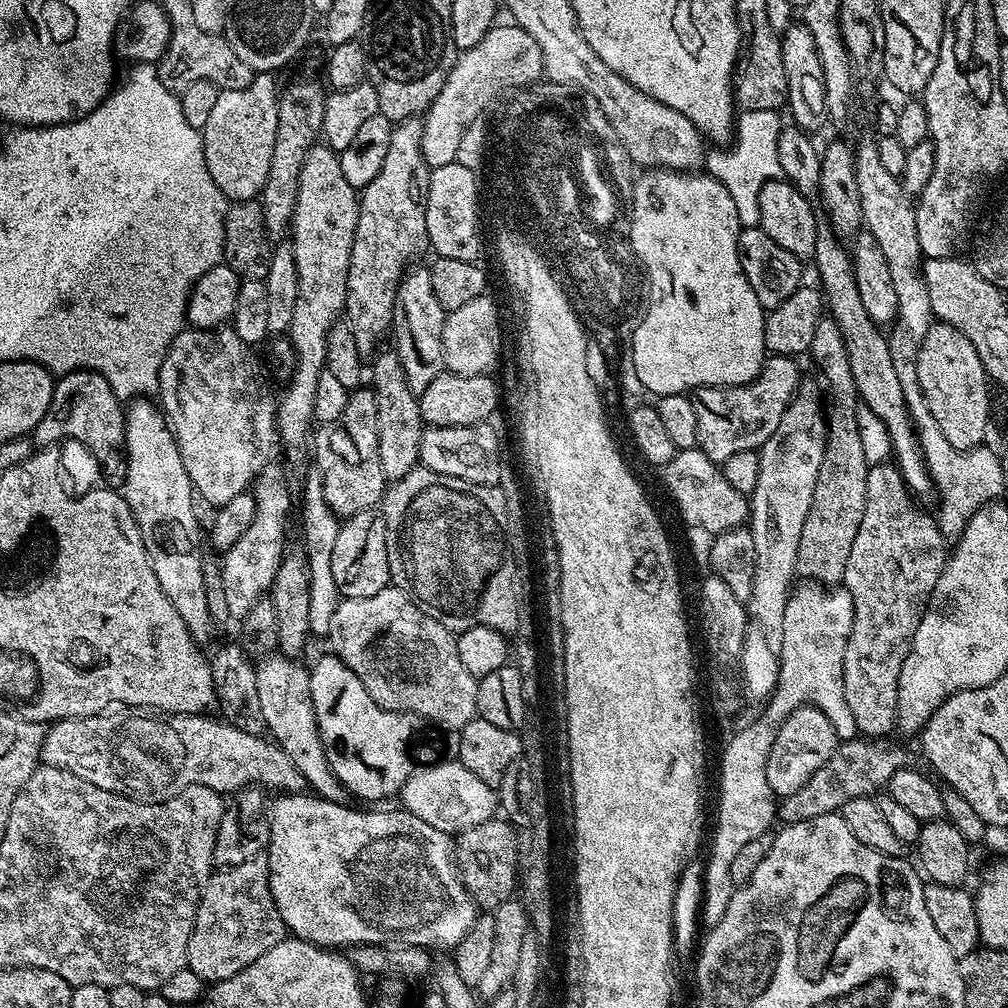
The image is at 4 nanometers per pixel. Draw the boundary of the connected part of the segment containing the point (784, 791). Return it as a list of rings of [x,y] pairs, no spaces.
[[[799,708],[780,723],[776,731],[774,746],[770,746],[770,754],[766,762],[766,782],[773,796],[783,798],[794,794],[812,775],[820,769],[836,752],[838,741],[834,726],[830,726],[830,718],[817,708]]]

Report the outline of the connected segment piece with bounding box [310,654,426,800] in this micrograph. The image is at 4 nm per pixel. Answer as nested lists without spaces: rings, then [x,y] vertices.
[[[327,654],[316,665],[310,668],[310,698],[314,702],[314,714],[318,722],[318,730],[322,738],[322,746],[326,750],[326,758],[334,770],[334,774],[344,783],[344,789],[349,797],[360,800],[388,800],[392,795],[403,789],[408,781],[408,775],[414,771],[412,756],[408,753],[408,747],[412,744],[416,732],[426,728],[425,721],[413,712],[391,712],[374,702],[362,686],[362,682],[342,662],[339,656]]]

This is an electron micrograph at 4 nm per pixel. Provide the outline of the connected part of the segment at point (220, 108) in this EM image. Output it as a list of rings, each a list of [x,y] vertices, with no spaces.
[[[268,74],[253,75],[250,86],[246,86],[242,90],[221,90],[218,94],[218,103],[211,108],[210,118],[206,122],[206,126],[202,130],[204,138],[204,153],[206,154],[206,170],[210,170],[210,178],[214,178],[214,182],[218,186],[218,190],[222,190],[225,198],[232,202],[242,200],[255,200],[260,195],[260,191],[264,189],[266,182],[266,174],[270,174],[270,154],[274,154],[274,138],[278,130],[278,87],[272,81],[273,77]]]

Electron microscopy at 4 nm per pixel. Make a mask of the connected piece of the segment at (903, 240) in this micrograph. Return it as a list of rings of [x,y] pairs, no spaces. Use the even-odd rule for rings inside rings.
[[[875,139],[864,140],[860,145],[857,143],[854,151],[862,224],[874,242],[878,242],[890,265],[890,279],[894,282],[894,291],[898,296],[898,314],[887,333],[890,359],[894,362],[898,383],[902,385],[902,398],[906,398],[906,410],[912,419],[932,487],[935,495],[940,495],[940,532],[945,541],[955,542],[980,508],[999,501],[1003,497],[1000,495],[1006,492],[1000,457],[993,449],[991,452],[988,446],[970,450],[958,450],[950,446],[934,414],[930,414],[930,406],[926,406],[926,394],[922,394],[922,386],[918,386],[918,350],[922,350],[922,341],[926,338],[926,330],[934,323],[934,317],[924,277],[918,271],[922,264],[922,253],[918,244],[916,204],[913,197],[904,193],[897,176],[890,174],[890,170],[886,170],[886,165],[878,158]]]

